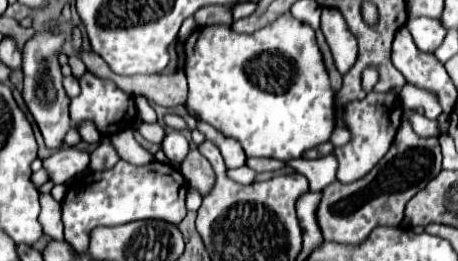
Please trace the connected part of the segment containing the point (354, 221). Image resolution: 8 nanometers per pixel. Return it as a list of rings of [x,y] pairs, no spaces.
[[[402,121],[392,149],[384,159],[362,179],[344,185],[340,181],[330,183],[322,191],[322,201],[318,205],[318,225],[326,241],[360,245],[380,225],[398,227],[404,217],[406,203],[428,185],[442,171],[442,151],[436,137],[420,137],[414,133],[408,121]]]

